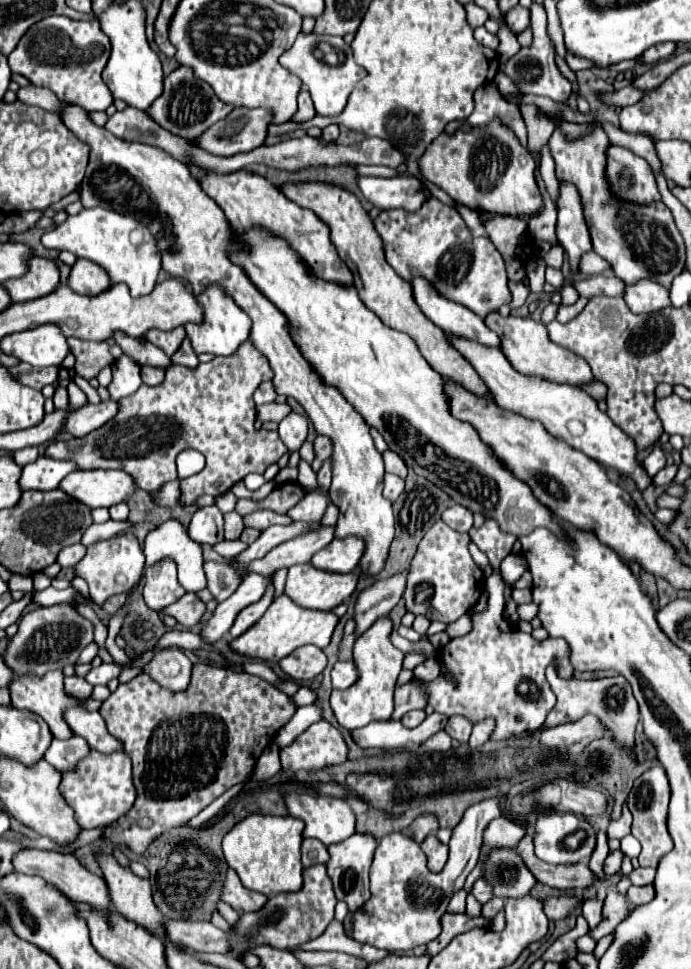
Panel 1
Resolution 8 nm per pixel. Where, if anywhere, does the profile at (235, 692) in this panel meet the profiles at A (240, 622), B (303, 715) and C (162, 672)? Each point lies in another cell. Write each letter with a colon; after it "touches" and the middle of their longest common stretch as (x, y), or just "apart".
A: apart
B: touches (285, 723)
C: touches (165, 687)

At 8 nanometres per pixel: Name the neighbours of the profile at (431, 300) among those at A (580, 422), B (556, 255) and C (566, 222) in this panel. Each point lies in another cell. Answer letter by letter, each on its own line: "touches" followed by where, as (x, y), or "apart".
A: touches (472, 339)
B: apart
C: apart

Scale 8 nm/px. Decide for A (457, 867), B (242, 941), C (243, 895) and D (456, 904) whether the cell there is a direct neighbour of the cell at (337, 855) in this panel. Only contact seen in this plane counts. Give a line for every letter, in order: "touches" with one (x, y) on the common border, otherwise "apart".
A: touches (369, 880)
B: touches (331, 883)
C: apart
D: apart

